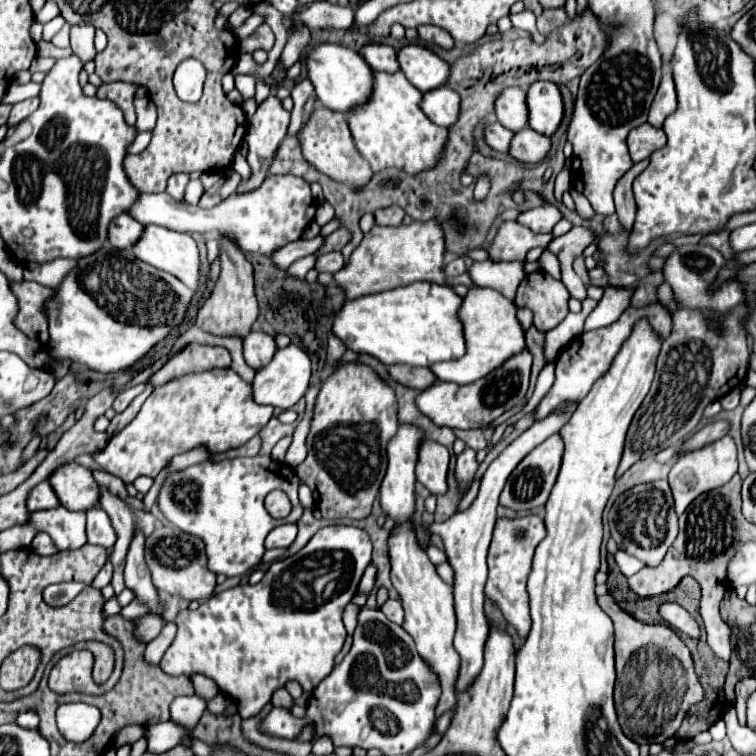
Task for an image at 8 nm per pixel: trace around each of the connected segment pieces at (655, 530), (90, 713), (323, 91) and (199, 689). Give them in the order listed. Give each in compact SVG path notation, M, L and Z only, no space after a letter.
M668 480L638 484L622 492L608 512L608 524L618 548L640 558L642 562L646 562L646 566L658 566L678 534L678 516L674 514L674 500Z
M82 702L62 704L56 712L58 730L70 742L86 742L94 734L100 719L101 713L96 706L82 704Z
M322 42L318 46L312 46L312 50L306 54L304 60L306 66L306 76L314 86L316 98L330 110L348 114L350 106L364 102L370 96L370 86L372 86L372 70L362 62L362 56L342 44L332 44L332 42Z
M194 674L192 676L192 682L194 682L194 688L196 688L196 694L200 698L206 698L206 700L212 700L216 694L218 694L218 686L214 680L202 676L202 674Z

